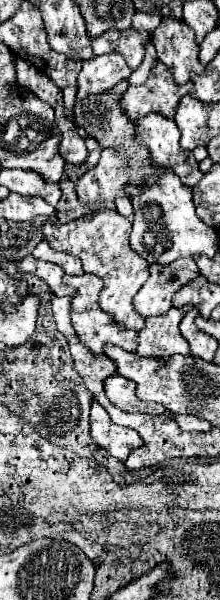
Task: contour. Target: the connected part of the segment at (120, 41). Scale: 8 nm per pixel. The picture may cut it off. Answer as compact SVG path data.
M108 30L102 36L92 40L92 48L94 54L108 54L108 52L120 52L128 66L132 70L136 70L142 64L144 58L144 46L146 42L150 42L150 32L142 32L142 30Z

